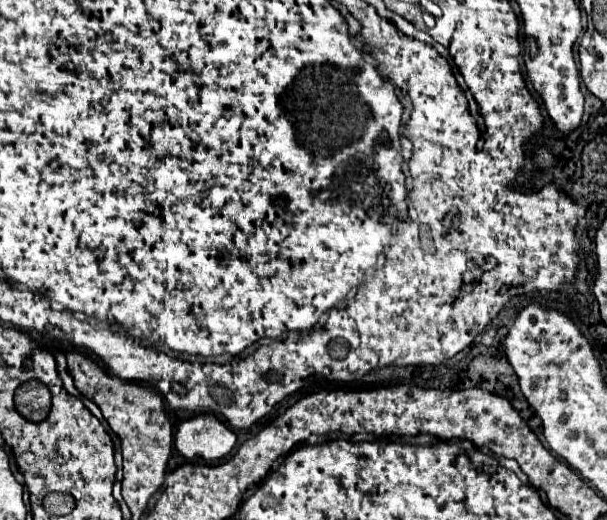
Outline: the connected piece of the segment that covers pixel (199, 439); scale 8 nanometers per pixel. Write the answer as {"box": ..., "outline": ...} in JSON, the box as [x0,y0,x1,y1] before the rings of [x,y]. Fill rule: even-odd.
{"box":[176,413,236,461],"outline":[[[202,413],[184,421],[176,431],[176,449],[190,461],[224,459],[236,443],[236,435],[216,415]]]}

